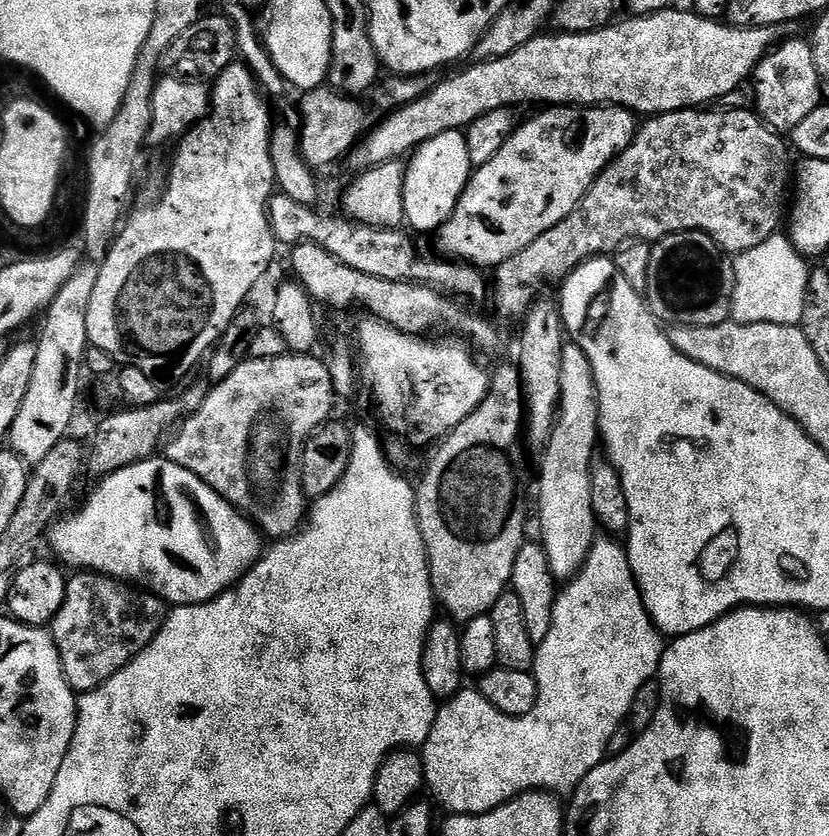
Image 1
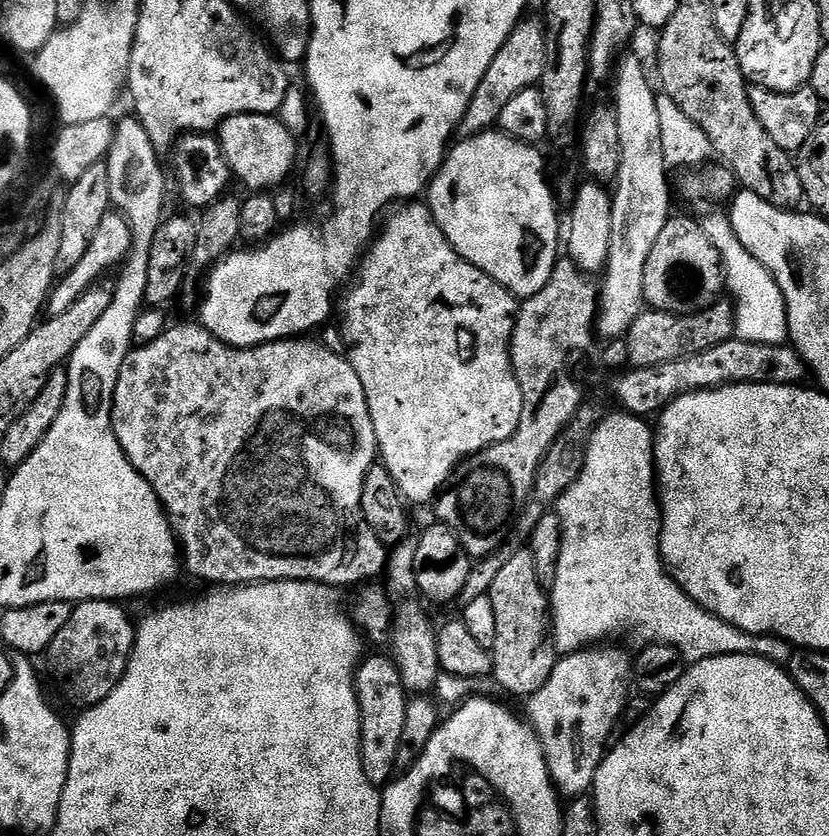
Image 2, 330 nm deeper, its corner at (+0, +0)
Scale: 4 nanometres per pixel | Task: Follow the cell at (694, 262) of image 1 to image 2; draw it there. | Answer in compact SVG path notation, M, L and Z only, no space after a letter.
M673 215L666 222L658 242L654 242L654 250L650 250L650 259L646 262L645 305L649 309L669 312L675 316L692 316L695 312L704 312L711 308L725 292L724 263L714 242L710 242L710 238L705 234L703 223L699 219L691 220L688 216Z

